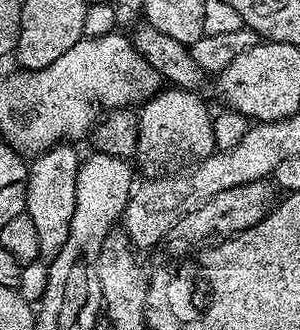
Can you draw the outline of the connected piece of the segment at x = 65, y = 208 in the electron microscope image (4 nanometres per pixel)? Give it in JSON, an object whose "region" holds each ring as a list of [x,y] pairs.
{"region":[[[59,144],[43,154],[37,155],[29,163],[28,180],[26,181],[26,209],[24,213],[30,217],[36,228],[36,236],[40,239],[39,261],[25,263],[22,267],[22,279],[17,291],[25,302],[41,303],[44,288],[48,284],[49,264],[64,248],[64,240],[68,240],[68,228],[72,220],[72,212],[76,212],[76,176],[80,165],[80,154],[73,150],[73,145]]]}

